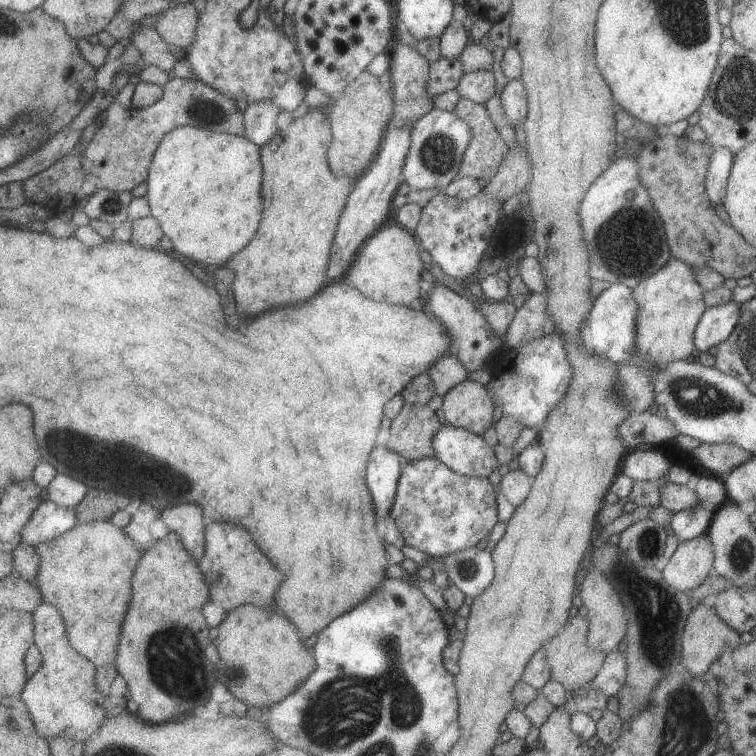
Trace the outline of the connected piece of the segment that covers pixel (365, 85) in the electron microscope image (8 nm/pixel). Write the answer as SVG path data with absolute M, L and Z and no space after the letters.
M364 70L358 80L350 84L341 96L337 96L327 110L334 134L330 162L334 164L334 173L340 178L352 176L358 181L364 177L364 172L376 162L388 128L393 123L396 112L395 94L391 87L382 85L379 77L370 70Z

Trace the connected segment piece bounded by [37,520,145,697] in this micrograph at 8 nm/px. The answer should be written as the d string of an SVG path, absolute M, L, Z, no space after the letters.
M109 520L82 522L58 538L38 544L37 550L42 556L42 568L37 586L41 588L45 602L54 604L61 610L72 645L98 666L98 690L106 697L112 697L114 684L121 675L118 668L118 648L122 642L124 622L128 618L134 600L135 588L132 580L145 551L124 528Z

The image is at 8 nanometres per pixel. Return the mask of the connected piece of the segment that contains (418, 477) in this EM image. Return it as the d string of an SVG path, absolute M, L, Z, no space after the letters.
M426 458L407 462L404 467L398 499L392 510L392 518L410 547L422 550L429 558L448 558L456 552L478 547L491 540L491 533L498 522L496 492L489 478L468 478L455 472L440 458Z

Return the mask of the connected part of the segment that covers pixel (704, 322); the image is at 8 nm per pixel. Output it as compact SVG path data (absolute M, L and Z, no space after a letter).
M735 300L706 308L695 329L695 349L706 352L727 340L736 328L740 314L740 304Z

